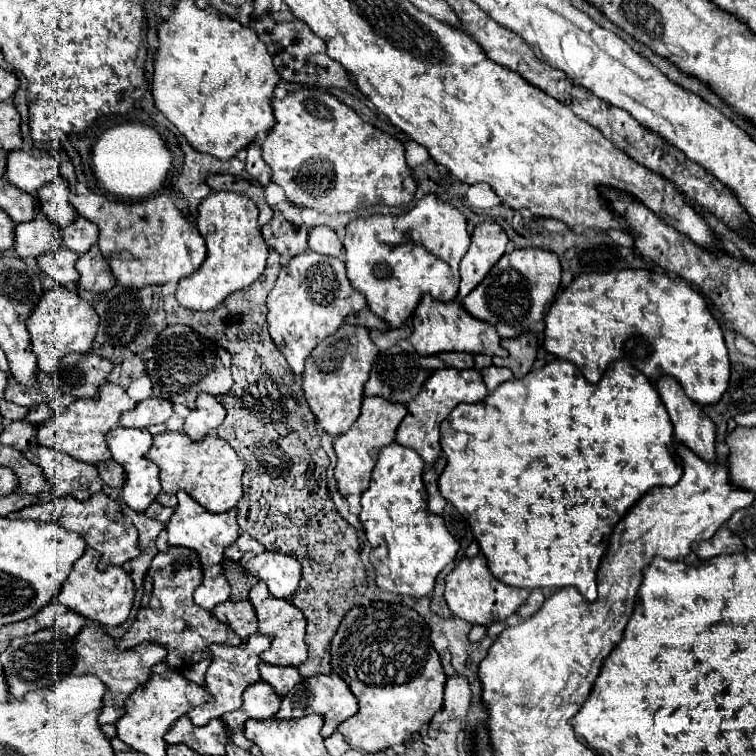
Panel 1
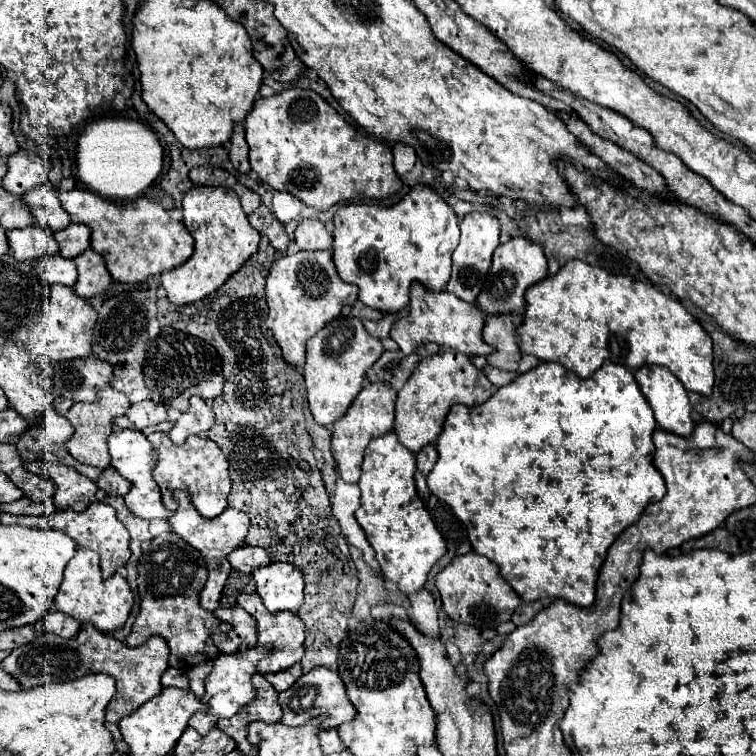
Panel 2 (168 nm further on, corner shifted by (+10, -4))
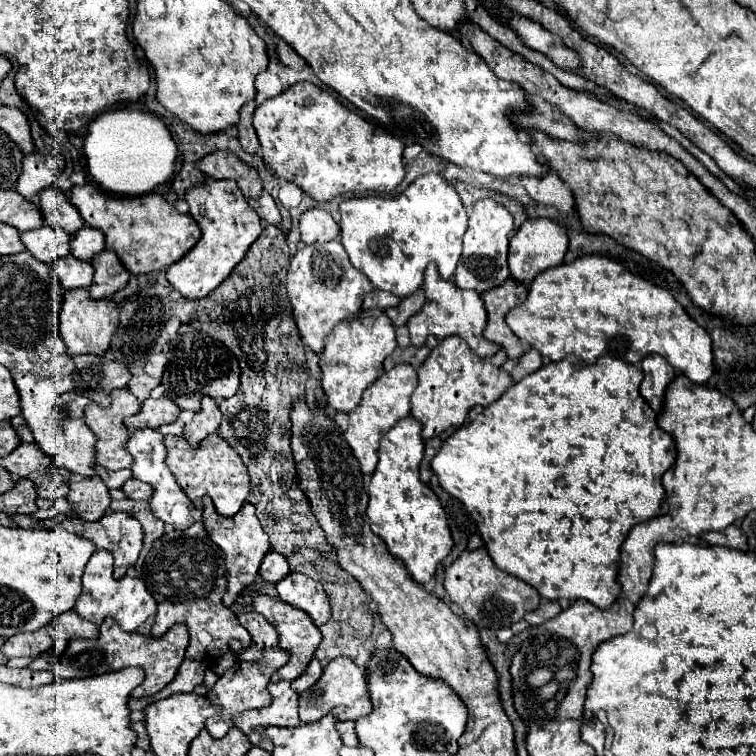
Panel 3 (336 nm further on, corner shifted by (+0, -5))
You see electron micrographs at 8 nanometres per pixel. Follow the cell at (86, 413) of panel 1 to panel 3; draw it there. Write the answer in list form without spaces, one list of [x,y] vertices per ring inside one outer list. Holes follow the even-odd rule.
[[[113,390],[111,392],[111,406],[109,408],[101,408],[99,404],[91,402],[85,408],[85,422],[87,426],[95,432],[97,436],[97,462],[101,466],[105,466],[107,470],[121,470],[121,468],[131,468],[133,464],[133,456],[127,452],[127,440],[129,440],[129,432],[123,424],[123,420],[127,416],[133,416],[141,410],[141,402],[129,392],[129,390]]]

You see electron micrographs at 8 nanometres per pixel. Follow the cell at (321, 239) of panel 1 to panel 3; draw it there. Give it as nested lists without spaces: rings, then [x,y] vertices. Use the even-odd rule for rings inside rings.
[[[311,208],[303,212],[299,220],[299,230],[301,230],[301,240],[305,244],[331,242],[339,236],[339,224],[323,208]]]

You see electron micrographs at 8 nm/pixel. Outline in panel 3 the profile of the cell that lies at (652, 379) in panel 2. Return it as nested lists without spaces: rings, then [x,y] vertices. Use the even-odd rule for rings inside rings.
[[[649,354],[647,358],[643,358],[641,370],[645,376],[641,382],[641,394],[647,404],[659,414],[659,410],[663,408],[663,392],[675,378],[675,370],[665,358],[659,358],[657,354]]]

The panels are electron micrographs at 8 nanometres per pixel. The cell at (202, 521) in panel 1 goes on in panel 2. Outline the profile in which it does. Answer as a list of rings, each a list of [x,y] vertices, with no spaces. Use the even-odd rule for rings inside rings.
[[[175,491],[173,497],[177,499],[179,507],[177,511],[169,517],[169,531],[171,533],[177,533],[181,539],[185,539],[189,545],[197,547],[197,551],[203,555],[205,563],[207,563],[207,573],[209,573],[209,579],[205,583],[205,587],[201,589],[199,593],[199,601],[201,601],[201,607],[207,609],[207,611],[215,611],[219,607],[219,599],[221,599],[221,591],[223,591],[223,585],[225,585],[225,579],[229,577],[231,573],[231,565],[227,561],[227,555],[237,549],[239,545],[245,543],[245,535],[247,535],[247,529],[249,529],[249,517],[245,517],[245,513],[233,509],[233,507],[227,507],[219,517],[213,517],[213,519],[205,519],[197,513],[197,509],[193,509],[191,501],[189,501],[189,495],[185,491]]]

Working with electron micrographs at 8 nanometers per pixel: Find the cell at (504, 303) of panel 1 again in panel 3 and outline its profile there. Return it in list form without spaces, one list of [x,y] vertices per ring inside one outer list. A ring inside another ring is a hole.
[[[527,218],[523,226],[511,236],[509,244],[509,268],[511,276],[519,282],[529,284],[539,272],[559,266],[567,252],[567,230],[557,220],[551,218]]]

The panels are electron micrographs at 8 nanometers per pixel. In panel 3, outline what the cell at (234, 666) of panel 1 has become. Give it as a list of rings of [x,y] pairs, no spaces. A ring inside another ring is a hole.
[[[279,646],[264,648],[262,650],[261,660],[257,662],[237,662],[235,666],[231,666],[219,680],[217,684],[213,686],[213,690],[209,692],[209,700],[213,704],[219,704],[223,710],[221,714],[215,714],[215,718],[209,718],[207,720],[207,730],[213,734],[213,738],[223,738],[229,728],[233,728],[233,716],[237,712],[243,712],[243,710],[255,710],[255,708],[263,708],[263,706],[269,706],[271,704],[271,694],[267,692],[267,684],[271,680],[271,676],[289,662],[289,652],[285,652]]]

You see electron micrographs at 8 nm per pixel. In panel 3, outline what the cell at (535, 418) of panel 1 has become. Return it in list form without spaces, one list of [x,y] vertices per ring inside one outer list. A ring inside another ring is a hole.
[[[567,356],[561,362],[551,362],[547,366],[541,366],[537,372],[527,374],[519,382],[515,382],[497,402],[493,402],[489,406],[475,406],[469,412],[465,424],[443,442],[441,450],[437,452],[437,456],[431,462],[431,468],[439,476],[441,486],[453,498],[457,498],[465,506],[465,510],[471,514],[471,518],[475,520],[477,530],[479,530],[493,562],[501,570],[511,572],[513,576],[517,576],[523,582],[527,582],[529,586],[533,586],[541,594],[541,598],[547,598],[547,600],[583,598],[583,600],[593,602],[599,608],[609,608],[619,598],[619,592],[621,592],[621,586],[615,578],[617,578],[617,570],[619,570],[619,566],[617,566],[619,548],[621,548],[623,540],[627,538],[627,532],[635,524],[663,514],[665,490],[661,484],[661,476],[675,464],[677,448],[675,448],[673,436],[669,436],[667,432],[663,432],[657,426],[655,410],[651,410],[651,406],[647,406],[647,402],[639,394],[641,380],[643,380],[643,372],[637,366],[617,360],[617,358],[609,358],[609,356],[601,356],[595,364],[579,362],[579,358],[575,358],[575,356],[571,356],[571,358]]]

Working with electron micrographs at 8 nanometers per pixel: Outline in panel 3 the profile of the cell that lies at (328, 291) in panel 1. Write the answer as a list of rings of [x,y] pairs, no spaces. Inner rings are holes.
[[[339,240],[309,244],[297,250],[297,254],[291,258],[287,272],[287,292],[293,304],[293,316],[299,328],[299,336],[317,354],[323,352],[323,342],[327,334],[331,334],[333,326],[345,318],[355,316],[361,310],[365,294],[371,290],[371,280],[351,266],[349,256]]]

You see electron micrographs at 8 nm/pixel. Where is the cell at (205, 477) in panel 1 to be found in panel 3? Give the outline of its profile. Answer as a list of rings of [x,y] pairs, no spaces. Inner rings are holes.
[[[219,434],[207,436],[199,448],[191,448],[183,436],[165,436],[165,446],[167,466],[191,502],[201,502],[203,496],[209,496],[223,516],[233,516],[241,510],[249,494],[249,472],[239,454]]]

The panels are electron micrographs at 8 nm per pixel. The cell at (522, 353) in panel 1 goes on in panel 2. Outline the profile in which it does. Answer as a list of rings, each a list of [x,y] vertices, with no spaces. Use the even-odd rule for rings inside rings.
[[[501,315],[501,317],[487,317],[483,327],[483,339],[495,351],[487,357],[491,367],[503,371],[517,371],[521,361],[521,349],[517,343],[517,327],[521,323],[521,315]]]

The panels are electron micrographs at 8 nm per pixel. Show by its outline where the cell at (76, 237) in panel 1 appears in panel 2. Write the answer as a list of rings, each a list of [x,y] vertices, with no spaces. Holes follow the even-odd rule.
[[[71,223],[69,227],[55,233],[59,243],[59,255],[65,259],[75,259],[89,247],[89,227],[81,223]]]

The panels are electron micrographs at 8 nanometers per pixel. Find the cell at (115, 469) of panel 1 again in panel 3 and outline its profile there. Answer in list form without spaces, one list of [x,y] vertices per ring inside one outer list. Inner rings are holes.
[[[137,478],[127,480],[125,486],[123,486],[123,490],[125,490],[127,498],[131,498],[131,500],[145,500],[145,502],[147,502],[147,500],[153,496],[151,486],[145,484],[145,482],[139,482]]]

